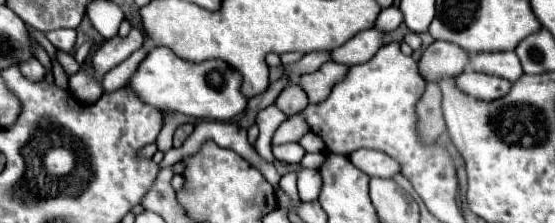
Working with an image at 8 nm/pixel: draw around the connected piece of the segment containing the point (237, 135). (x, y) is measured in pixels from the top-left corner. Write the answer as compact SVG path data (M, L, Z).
M201 121L198 123L198 127L194 129L194 133L186 139L186 143L180 149L170 149L164 155L164 159L162 159L162 163L158 167L164 169L168 165L178 163L182 157L188 157L188 155L196 153L200 149L200 145L204 141L208 141L208 139L212 139L218 147L226 147L226 149L236 151L240 157L244 157L246 161L250 161L252 165L256 165L258 169L262 169L262 175L266 177L266 181L274 189L278 187L280 175L278 175L276 167L272 163L262 163L260 161L260 157L254 153L252 145L246 139L246 129L240 127L235 122Z

